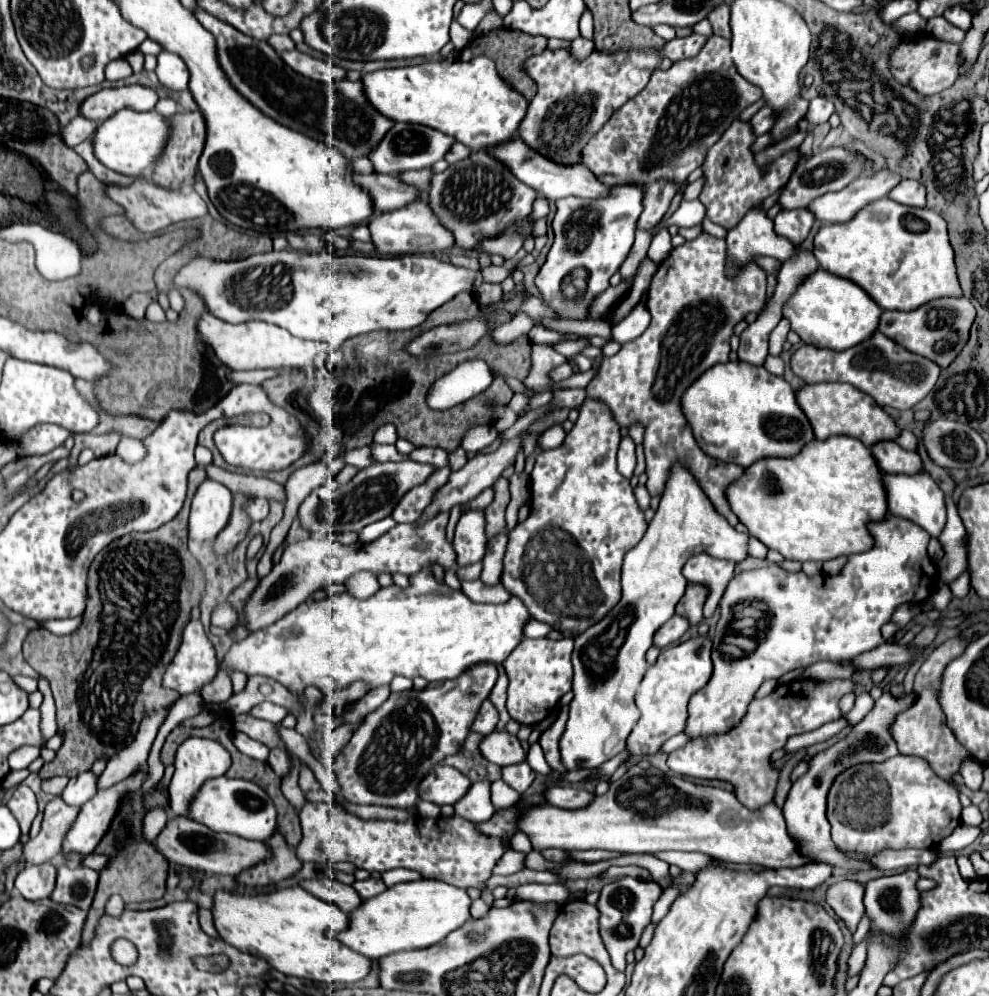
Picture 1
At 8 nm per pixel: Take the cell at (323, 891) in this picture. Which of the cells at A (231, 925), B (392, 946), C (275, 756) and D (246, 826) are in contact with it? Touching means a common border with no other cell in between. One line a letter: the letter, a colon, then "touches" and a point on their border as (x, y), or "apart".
A: touches (323, 900)
B: touches (357, 908)
C: apart
D: apart

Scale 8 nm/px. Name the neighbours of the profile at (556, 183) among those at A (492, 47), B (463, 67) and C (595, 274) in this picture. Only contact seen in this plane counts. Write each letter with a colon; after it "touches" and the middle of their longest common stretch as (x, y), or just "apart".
A: apart
B: touches (502, 143)
C: touches (583, 197)

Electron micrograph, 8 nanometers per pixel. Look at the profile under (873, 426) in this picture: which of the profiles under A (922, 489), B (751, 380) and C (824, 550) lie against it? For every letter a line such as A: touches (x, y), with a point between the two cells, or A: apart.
A: apart
B: touches (805, 414)
C: touches (846, 436)

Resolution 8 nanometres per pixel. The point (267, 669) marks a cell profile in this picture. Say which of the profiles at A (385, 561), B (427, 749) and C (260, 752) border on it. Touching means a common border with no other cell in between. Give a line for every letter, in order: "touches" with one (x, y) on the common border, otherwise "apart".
A: touches (280, 617)
B: touches (463, 672)
C: apart

